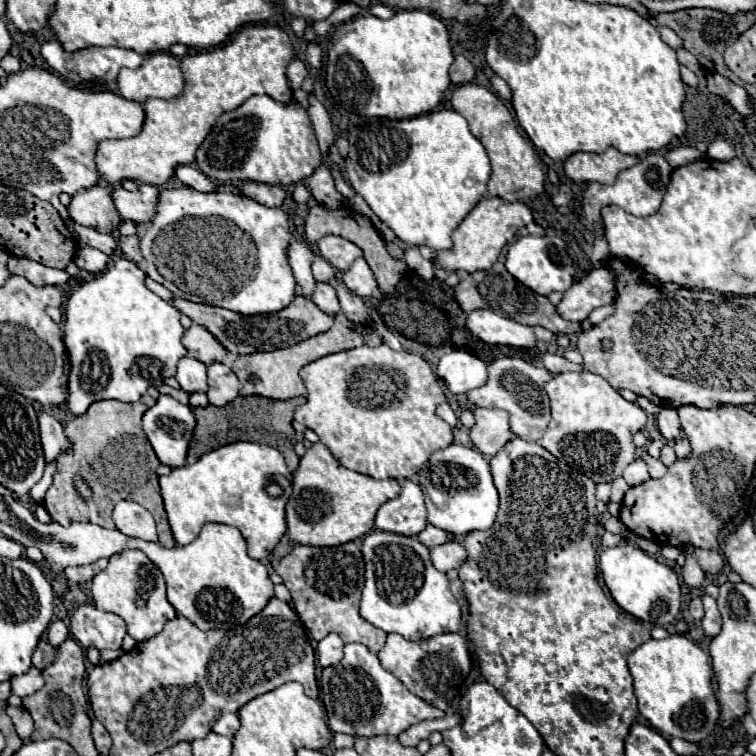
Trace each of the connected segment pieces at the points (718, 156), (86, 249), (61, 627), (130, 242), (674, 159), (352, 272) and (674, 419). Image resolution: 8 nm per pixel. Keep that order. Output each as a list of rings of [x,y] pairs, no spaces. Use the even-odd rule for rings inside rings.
[[[714,140],[710,146],[708,146],[708,158],[712,160],[718,160],[718,162],[728,162],[736,156],[734,148],[726,142],[726,140]]]
[[[80,246],[78,252],[76,252],[74,262],[82,270],[88,270],[92,274],[100,274],[108,266],[108,256],[104,252],[100,252],[100,250],[92,248],[92,246]]]
[[[56,620],[56,622],[52,622],[52,624],[48,626],[46,640],[48,640],[48,644],[50,644],[54,650],[58,650],[60,644],[62,644],[66,638],[68,638],[68,628],[66,628],[66,624],[64,624],[62,620]]]
[[[126,236],[126,238],[120,238],[120,248],[124,252],[126,258],[134,260],[136,264],[144,262],[142,254],[140,254],[140,248],[138,248],[138,236]]]
[[[685,146],[669,150],[665,158],[672,168],[677,168],[698,160],[706,159],[707,156],[694,147]]]
[[[358,258],[348,272],[344,272],[344,284],[348,290],[352,290],[354,294],[358,294],[360,298],[364,296],[372,296],[376,292],[376,280],[374,274],[370,272],[370,266],[366,264],[364,258]]]
[[[660,408],[658,416],[656,416],[656,422],[658,422],[658,430],[660,434],[666,438],[666,440],[676,440],[682,432],[680,424],[678,424],[678,414],[674,408]]]

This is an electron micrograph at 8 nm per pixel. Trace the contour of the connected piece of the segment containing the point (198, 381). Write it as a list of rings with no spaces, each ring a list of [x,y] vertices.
[[[184,356],[178,362],[178,372],[176,372],[176,380],[180,384],[180,388],[188,394],[194,392],[206,392],[208,384],[206,384],[206,366],[198,360],[194,360],[192,356]]]

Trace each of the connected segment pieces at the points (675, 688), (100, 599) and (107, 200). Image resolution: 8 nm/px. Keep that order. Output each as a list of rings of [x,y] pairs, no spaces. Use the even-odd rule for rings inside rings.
[[[684,634],[666,640],[648,640],[630,654],[628,666],[634,678],[638,710],[654,730],[662,736],[676,736],[688,742],[712,738],[718,726],[718,700],[710,680],[710,656],[696,642]]]
[[[124,550],[110,556],[108,566],[92,580],[92,596],[98,610],[112,612],[126,622],[128,634],[136,642],[150,640],[152,636],[162,632],[168,620],[176,616],[176,610],[166,598],[166,582],[162,572],[140,550]]]
[[[92,186],[76,192],[68,204],[68,212],[76,224],[94,228],[104,234],[112,234],[120,224],[110,190],[104,186]]]

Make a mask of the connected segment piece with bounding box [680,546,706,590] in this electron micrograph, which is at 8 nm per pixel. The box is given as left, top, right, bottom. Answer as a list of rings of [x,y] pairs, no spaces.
[[[682,546],[680,548],[682,552],[684,552],[684,556],[686,556],[686,564],[684,564],[684,568],[682,568],[682,578],[684,578],[684,586],[686,588],[700,588],[702,586],[702,582],[704,582],[704,572],[702,572],[702,568],[698,566],[698,562],[692,558],[692,550],[694,550],[694,546]]]

